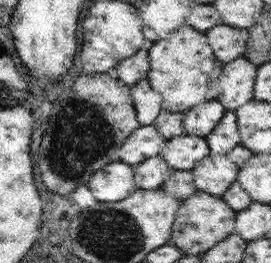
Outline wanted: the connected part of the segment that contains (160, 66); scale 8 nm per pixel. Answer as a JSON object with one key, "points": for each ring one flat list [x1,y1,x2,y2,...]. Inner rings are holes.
{"points":[[187,22,166,39,148,45,150,75,147,79,152,89,162,95,164,107,168,111,185,113,195,105,217,99,214,93,218,89,218,81,224,65,212,53,205,32,194,29]]}

